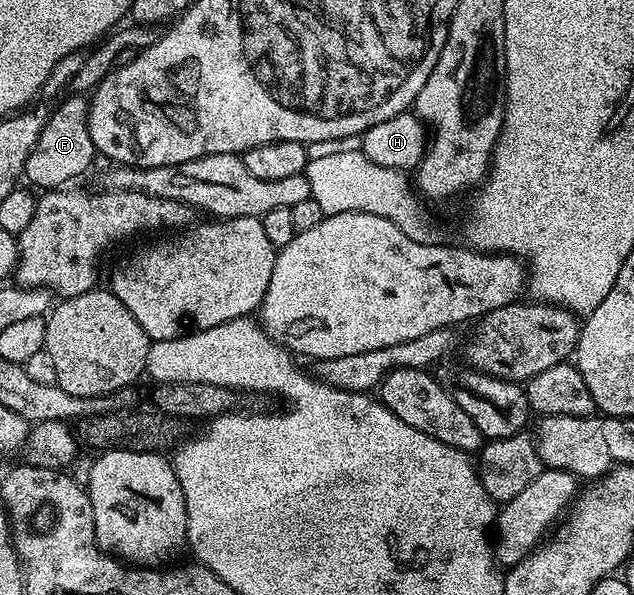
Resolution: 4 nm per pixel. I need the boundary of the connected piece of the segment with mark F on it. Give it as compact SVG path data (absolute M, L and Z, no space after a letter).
M68 96L60 104L56 111L53 109L49 113L46 124L38 136L38 144L34 144L24 165L23 177L29 178L34 185L41 186L39 189L44 192L75 183L72 181L79 174L86 173L91 168L92 161L97 161L98 158L94 140L90 140L88 127L89 99L84 96Z

